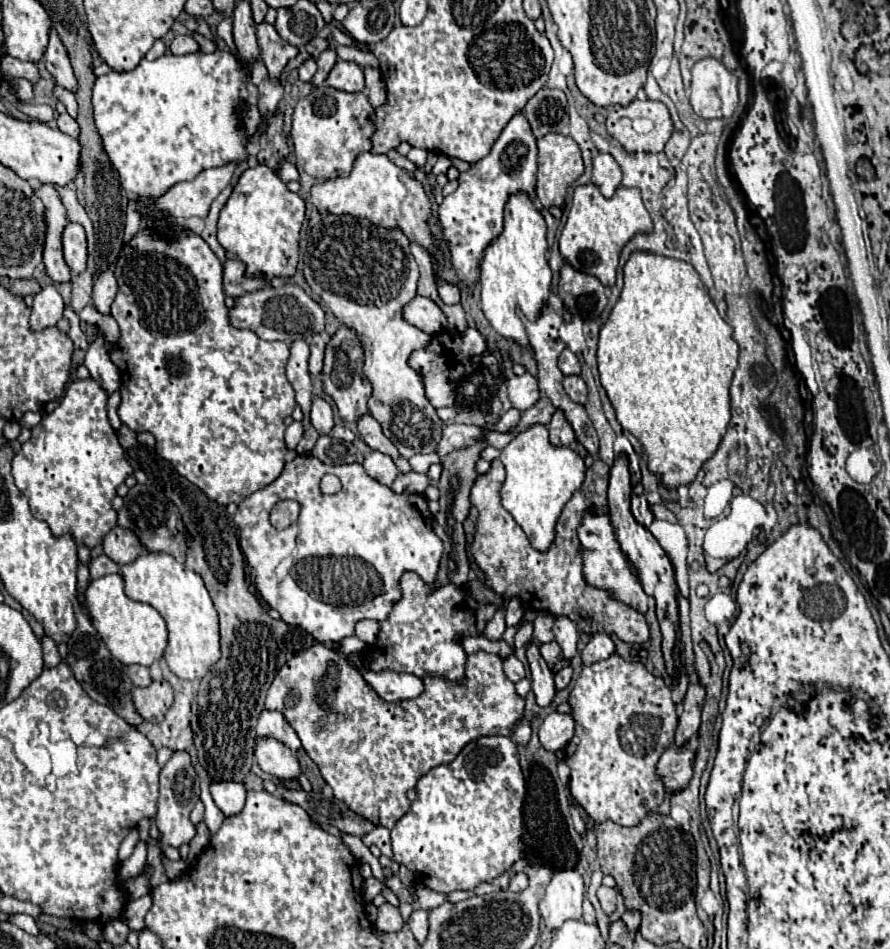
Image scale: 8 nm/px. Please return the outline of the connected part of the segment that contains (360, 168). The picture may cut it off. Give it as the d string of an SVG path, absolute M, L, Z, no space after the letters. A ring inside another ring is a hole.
M360 153L354 161L350 175L312 185L310 199L320 213L348 213L354 217L368 219L380 227L400 227L412 243L422 245L430 253L438 251L426 223L430 217L430 201L424 193L424 187L404 169L396 167L386 155Z

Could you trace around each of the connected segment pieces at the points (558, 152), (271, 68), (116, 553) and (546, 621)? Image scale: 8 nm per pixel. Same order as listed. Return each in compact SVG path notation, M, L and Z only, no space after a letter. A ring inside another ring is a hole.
M546 135L538 139L538 185L536 185L536 195L542 201L542 205L548 209L552 205L560 207L566 199L568 187L584 173L584 163L580 155L578 143L566 135Z
M260 23L258 29L256 29L256 35L258 35L258 45L262 49L260 57L270 73L270 77L278 77L282 73L282 69L286 67L286 63L290 59L294 59L298 55L298 47L286 43L274 29L274 25L270 23Z
M122 527L110 529L102 541L102 547L104 547L104 553L118 565L132 563L144 551L144 547L138 543L136 535Z
M540 613L534 621L534 641L538 641L538 643L552 641L552 637L554 637L552 623L554 623L554 617L550 613Z

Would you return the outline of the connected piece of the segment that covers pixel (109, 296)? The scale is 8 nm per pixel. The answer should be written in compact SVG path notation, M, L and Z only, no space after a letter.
M106 269L102 271L96 281L94 281L94 289L92 289L92 301L94 301L94 307L108 315L110 313L110 305L114 301L118 293L118 283L116 283L116 277L114 277L114 271L112 269Z

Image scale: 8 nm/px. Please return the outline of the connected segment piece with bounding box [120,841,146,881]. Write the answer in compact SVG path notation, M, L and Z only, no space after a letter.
M140 841L134 849L134 853L122 863L122 869L120 869L120 875L124 881L132 879L132 877L138 877L142 867L146 865L146 845Z

